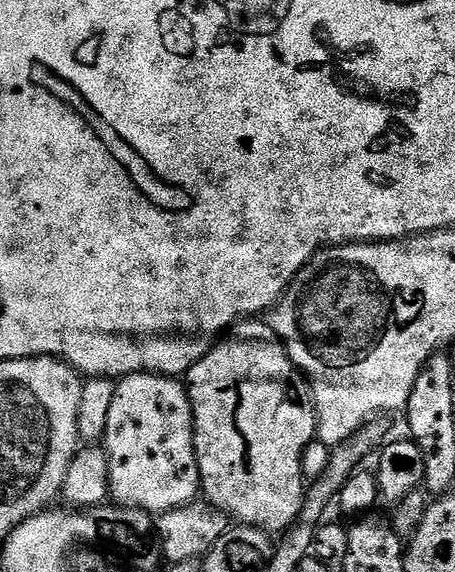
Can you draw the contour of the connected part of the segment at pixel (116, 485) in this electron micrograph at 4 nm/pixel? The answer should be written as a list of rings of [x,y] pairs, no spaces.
[[[127,374],[117,382],[103,449],[109,455],[109,493],[117,504],[136,504],[154,516],[194,501],[202,493],[193,443],[193,405],[184,381],[164,374]]]

